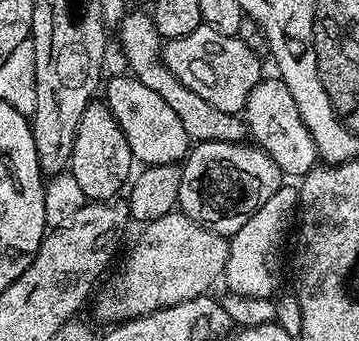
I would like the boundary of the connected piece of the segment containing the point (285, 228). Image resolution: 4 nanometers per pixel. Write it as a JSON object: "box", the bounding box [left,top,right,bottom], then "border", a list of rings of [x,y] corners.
{"box":[224,184,299,298],"border":[[[282,184],[279,191],[275,191],[275,195],[271,195],[271,199],[267,199],[267,203],[263,203],[263,207],[259,207],[259,211],[255,211],[255,215],[251,215],[251,219],[247,219],[247,223],[243,223],[243,227],[239,227],[239,231],[233,234],[229,241],[229,261],[225,264],[224,280],[229,280],[229,289],[236,293],[243,293],[253,297],[272,298],[278,292],[277,284],[281,281],[281,261],[277,256],[281,253],[281,248],[285,245],[285,236],[289,233],[289,224],[294,224],[295,218],[299,213],[299,193],[296,188],[293,189],[292,184]]]}

